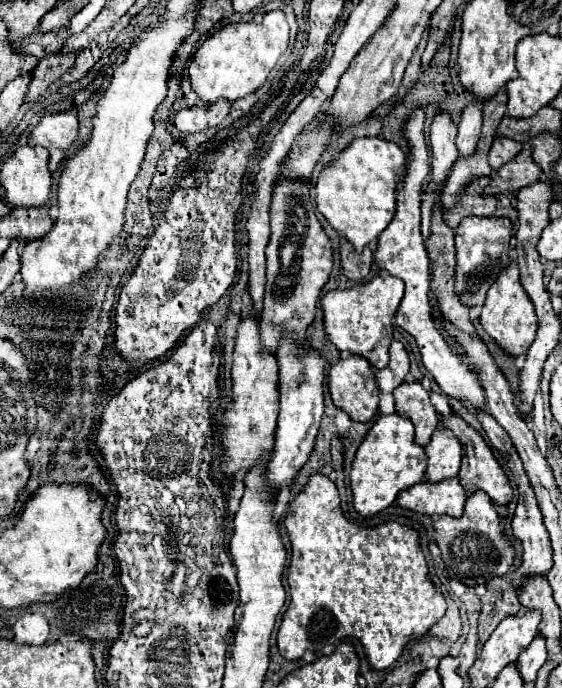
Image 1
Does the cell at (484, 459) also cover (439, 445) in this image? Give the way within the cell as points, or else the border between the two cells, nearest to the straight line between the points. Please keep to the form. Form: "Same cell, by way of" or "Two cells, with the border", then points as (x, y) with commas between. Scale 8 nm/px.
Two cells, with the border (444, 426), (453, 432), (453, 435), (455, 435), (455, 437), (459, 439), (460, 444), (463, 446), (463, 458), (458, 472), (458, 477)

